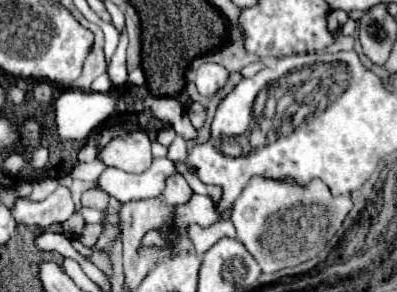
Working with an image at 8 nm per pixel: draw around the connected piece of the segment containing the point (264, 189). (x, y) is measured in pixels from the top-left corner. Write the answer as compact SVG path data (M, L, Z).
M252 178L240 198L234 202L230 220L236 226L238 240L256 258L262 272L270 274L318 256L318 252L342 226L342 220L350 208L350 196L332 196L320 180L314 180L304 188L296 186L294 182Z

